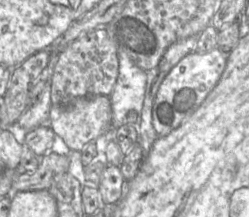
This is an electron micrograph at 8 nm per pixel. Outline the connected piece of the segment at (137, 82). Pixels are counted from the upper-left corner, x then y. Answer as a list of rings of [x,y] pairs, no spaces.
[[[118,50],[119,75],[110,94],[112,128],[114,131],[125,124],[129,111],[142,112],[148,74],[138,67],[122,50]]]

